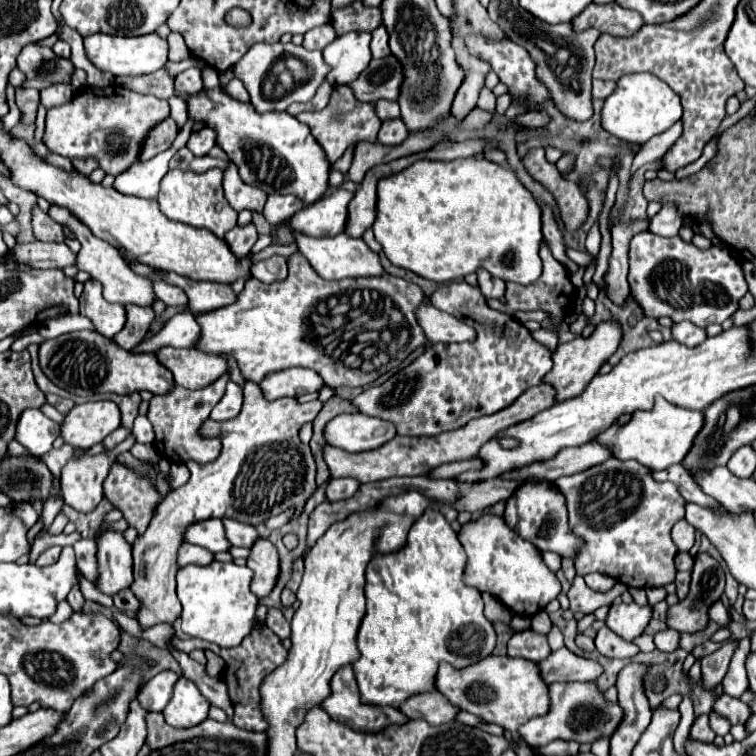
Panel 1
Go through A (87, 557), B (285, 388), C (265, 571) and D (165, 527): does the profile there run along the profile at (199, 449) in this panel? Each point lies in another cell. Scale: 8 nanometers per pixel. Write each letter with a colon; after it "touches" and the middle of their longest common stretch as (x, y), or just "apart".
A: apart
B: apart
C: apart
D: touches (208, 435)

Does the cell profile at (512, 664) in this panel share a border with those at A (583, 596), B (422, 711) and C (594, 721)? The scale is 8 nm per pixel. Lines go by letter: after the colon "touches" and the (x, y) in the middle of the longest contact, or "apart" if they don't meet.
A: apart
B: touches (446, 699)
C: touches (535, 716)

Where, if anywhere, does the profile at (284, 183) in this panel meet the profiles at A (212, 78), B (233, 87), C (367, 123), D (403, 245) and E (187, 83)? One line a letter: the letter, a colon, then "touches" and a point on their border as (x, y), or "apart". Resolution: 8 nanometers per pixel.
A: touches (211, 88)
B: touches (234, 98)
C: touches (315, 139)
D: apart
E: touches (194, 94)

